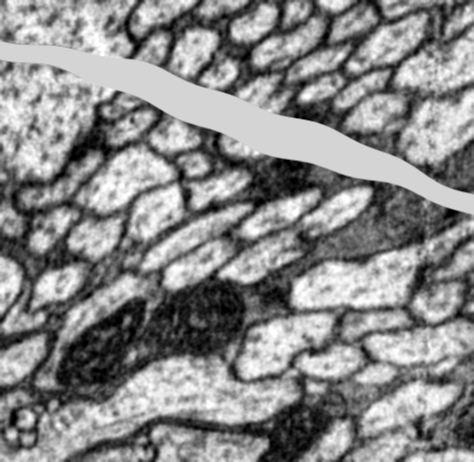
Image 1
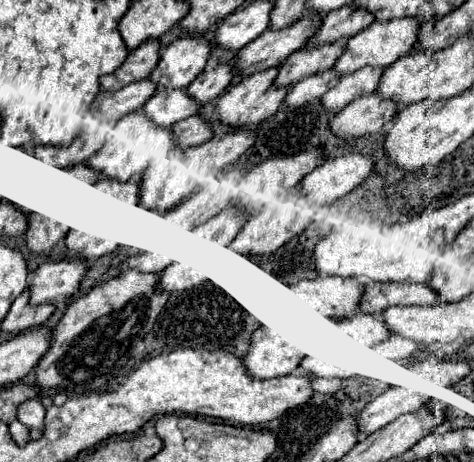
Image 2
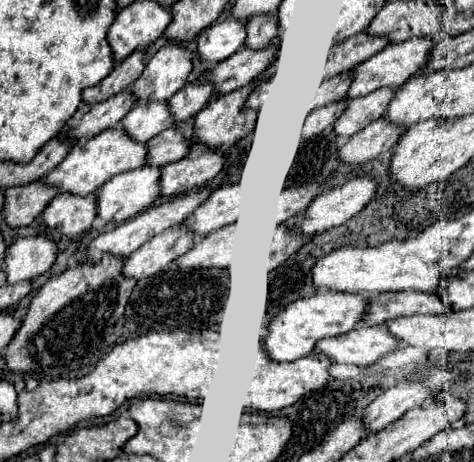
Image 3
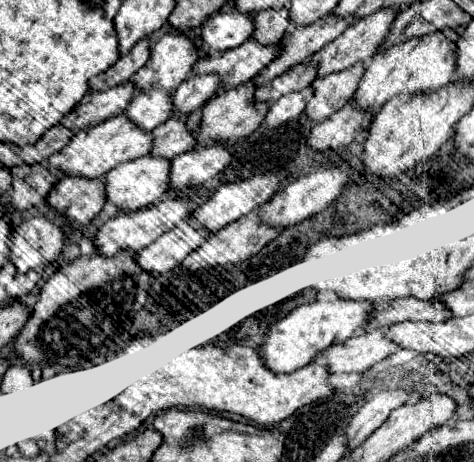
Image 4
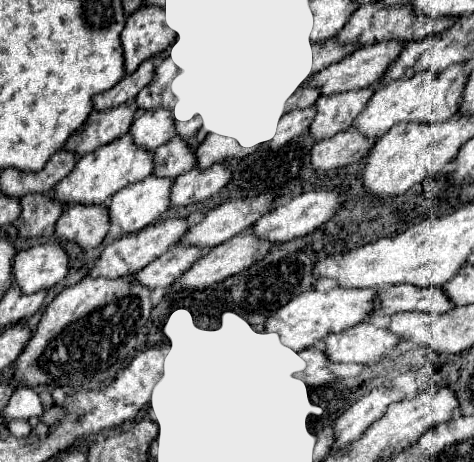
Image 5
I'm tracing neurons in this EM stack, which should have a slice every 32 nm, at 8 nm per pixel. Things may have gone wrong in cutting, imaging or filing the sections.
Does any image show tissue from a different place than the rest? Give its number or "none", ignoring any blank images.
none

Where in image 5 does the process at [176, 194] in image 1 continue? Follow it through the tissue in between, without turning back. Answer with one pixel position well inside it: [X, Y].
[134, 208]

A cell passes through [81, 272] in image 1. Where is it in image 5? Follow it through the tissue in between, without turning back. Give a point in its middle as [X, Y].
[38, 269]

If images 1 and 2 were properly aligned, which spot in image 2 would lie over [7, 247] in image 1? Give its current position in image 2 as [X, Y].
[12, 240]

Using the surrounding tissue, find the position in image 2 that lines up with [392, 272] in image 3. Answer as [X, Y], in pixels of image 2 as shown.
[394, 258]

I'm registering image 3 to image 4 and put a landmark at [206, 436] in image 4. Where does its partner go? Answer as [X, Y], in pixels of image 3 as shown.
[183, 423]

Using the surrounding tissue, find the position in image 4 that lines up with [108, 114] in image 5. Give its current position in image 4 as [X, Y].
[100, 96]

